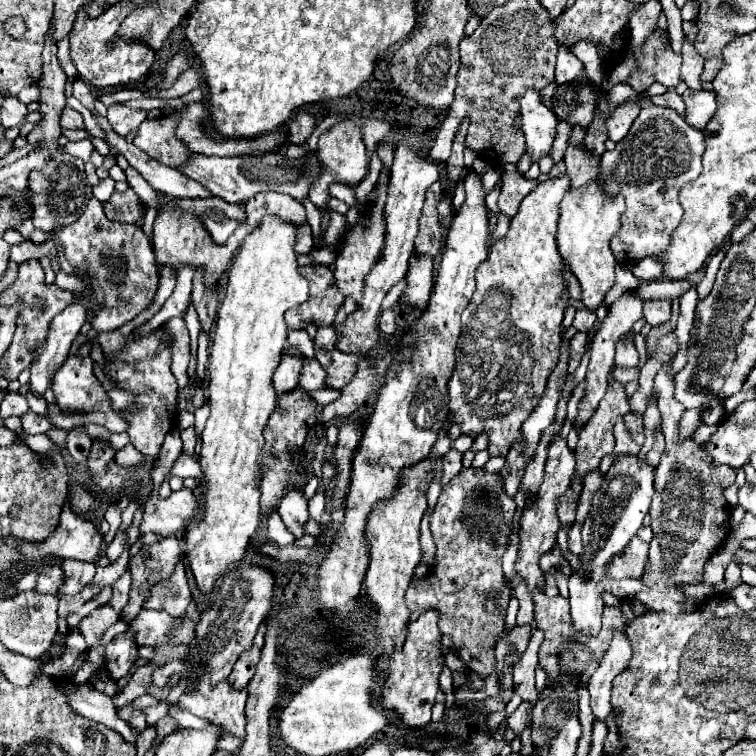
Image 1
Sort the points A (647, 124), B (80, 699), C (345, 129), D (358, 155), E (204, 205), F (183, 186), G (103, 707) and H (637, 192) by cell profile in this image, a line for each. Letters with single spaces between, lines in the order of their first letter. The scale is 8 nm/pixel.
A H
B G
C D
E
F

